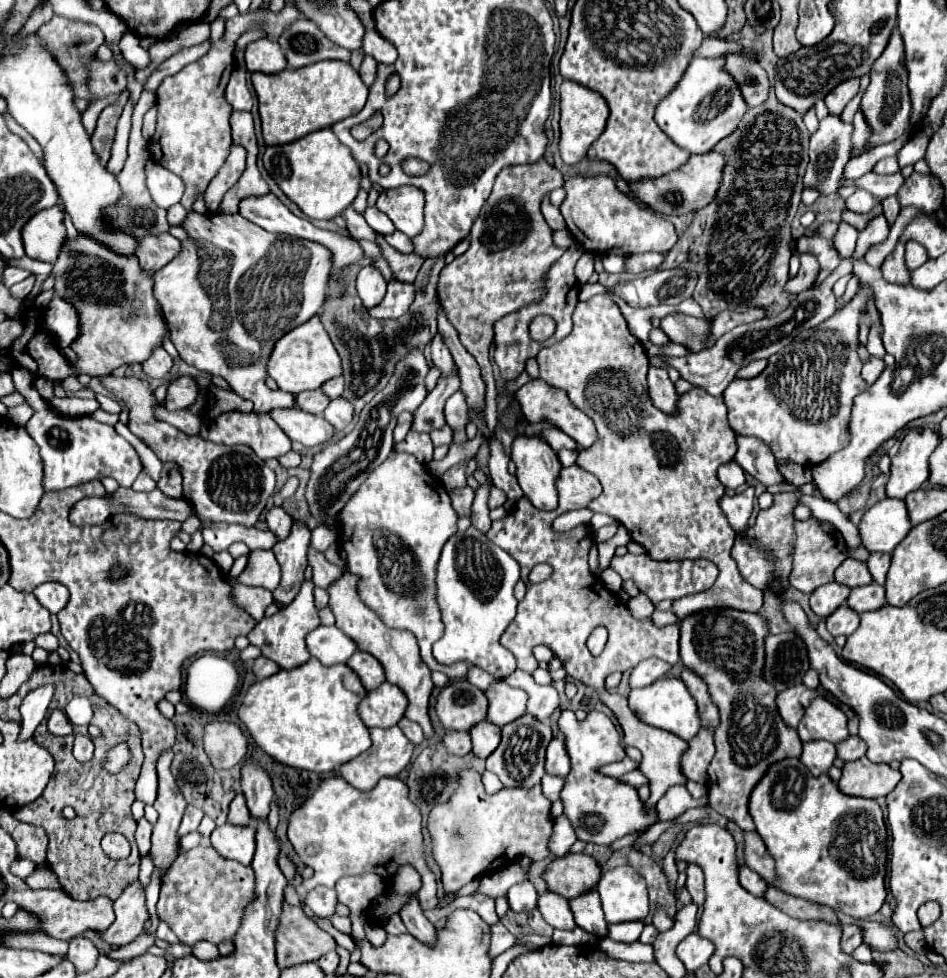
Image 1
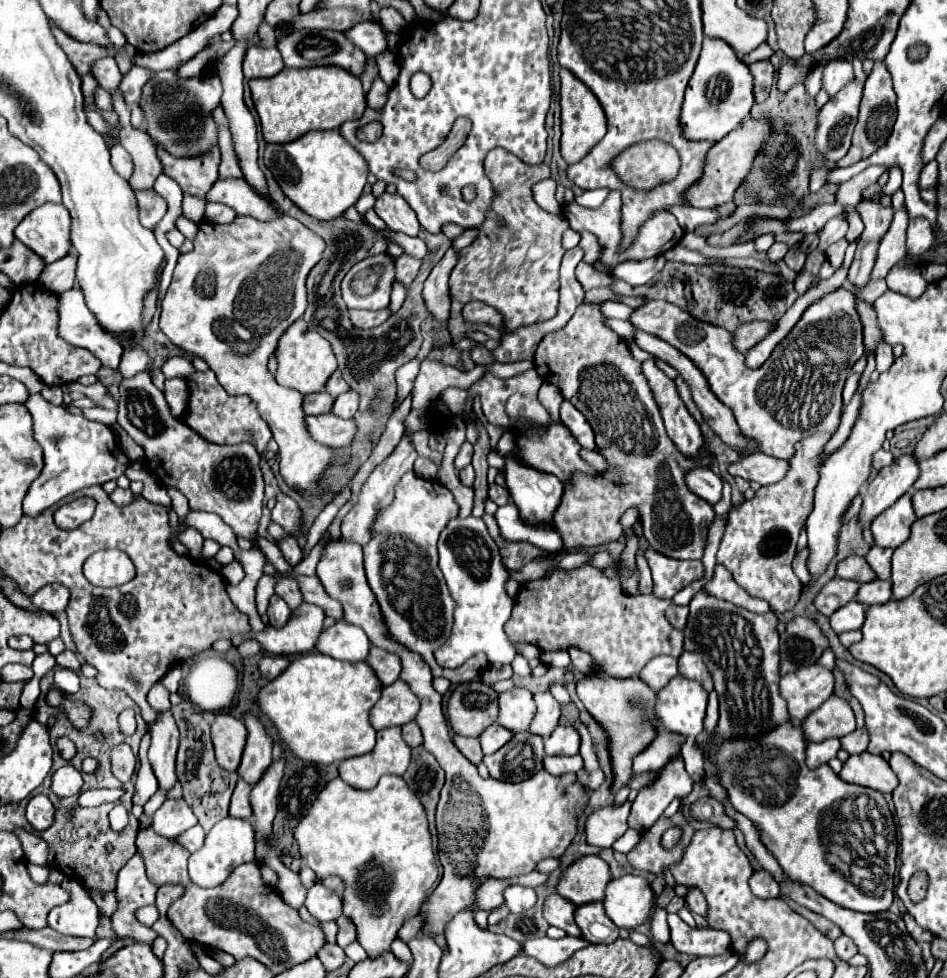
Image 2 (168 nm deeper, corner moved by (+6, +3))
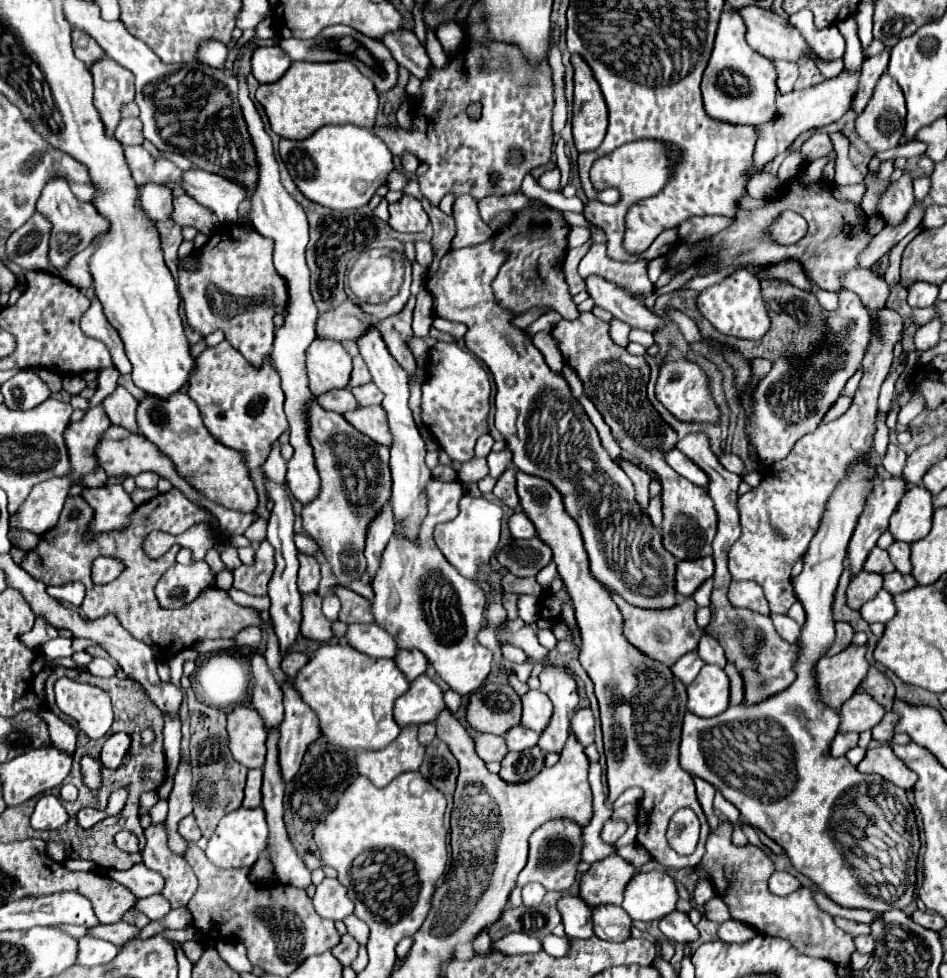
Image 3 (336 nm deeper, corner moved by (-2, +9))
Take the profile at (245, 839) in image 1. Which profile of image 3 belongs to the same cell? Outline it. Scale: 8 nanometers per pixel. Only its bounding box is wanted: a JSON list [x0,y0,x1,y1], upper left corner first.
[205,807,269,869]

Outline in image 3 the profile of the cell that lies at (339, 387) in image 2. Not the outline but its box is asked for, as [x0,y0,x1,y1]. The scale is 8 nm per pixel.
[349,357,369,389]

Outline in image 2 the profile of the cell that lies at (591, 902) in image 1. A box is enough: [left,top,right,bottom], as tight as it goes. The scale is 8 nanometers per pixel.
[575,903,619,943]

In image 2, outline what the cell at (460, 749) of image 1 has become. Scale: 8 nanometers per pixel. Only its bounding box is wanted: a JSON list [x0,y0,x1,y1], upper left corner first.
[453,735,483,763]

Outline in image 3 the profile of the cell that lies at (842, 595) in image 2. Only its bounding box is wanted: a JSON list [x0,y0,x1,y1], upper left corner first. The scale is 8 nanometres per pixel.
[847,571,883,609]

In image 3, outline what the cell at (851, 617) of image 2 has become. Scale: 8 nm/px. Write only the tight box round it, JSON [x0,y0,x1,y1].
[861,589,897,623]

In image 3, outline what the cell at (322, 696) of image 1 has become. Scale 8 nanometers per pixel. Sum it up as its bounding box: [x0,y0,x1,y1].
[295,643,409,749]

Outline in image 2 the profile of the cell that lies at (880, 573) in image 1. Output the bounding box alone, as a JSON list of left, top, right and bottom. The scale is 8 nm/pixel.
[865,545,893,579]

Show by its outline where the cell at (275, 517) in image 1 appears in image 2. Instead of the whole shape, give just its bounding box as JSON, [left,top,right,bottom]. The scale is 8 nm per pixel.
[277,535,301,565]

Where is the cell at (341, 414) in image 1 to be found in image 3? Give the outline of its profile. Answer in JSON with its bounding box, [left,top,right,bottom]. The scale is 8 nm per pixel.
[351,383,381,407]

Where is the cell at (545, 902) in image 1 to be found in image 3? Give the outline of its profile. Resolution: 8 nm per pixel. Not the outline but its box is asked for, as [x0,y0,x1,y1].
[557,895,593,939]

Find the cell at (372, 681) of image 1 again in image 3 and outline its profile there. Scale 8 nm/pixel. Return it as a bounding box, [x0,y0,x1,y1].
[395,649,427,681]

